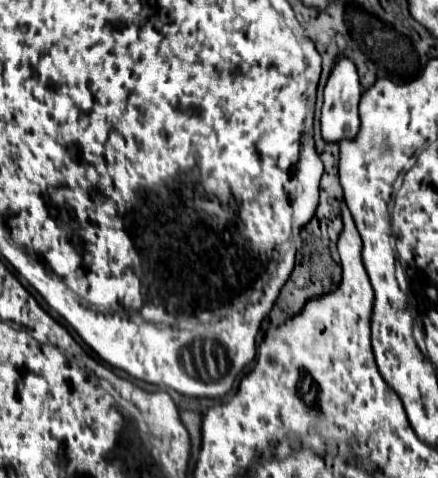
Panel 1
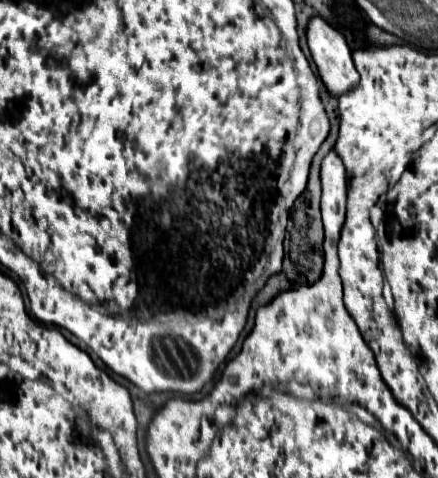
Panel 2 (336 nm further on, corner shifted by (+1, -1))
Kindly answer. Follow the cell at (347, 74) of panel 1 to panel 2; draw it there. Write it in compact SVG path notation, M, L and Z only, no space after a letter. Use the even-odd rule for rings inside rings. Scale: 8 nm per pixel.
M313 17L307 25L307 45L317 71L331 95L341 97L357 85L359 73L351 59L351 49L341 33L325 19Z

